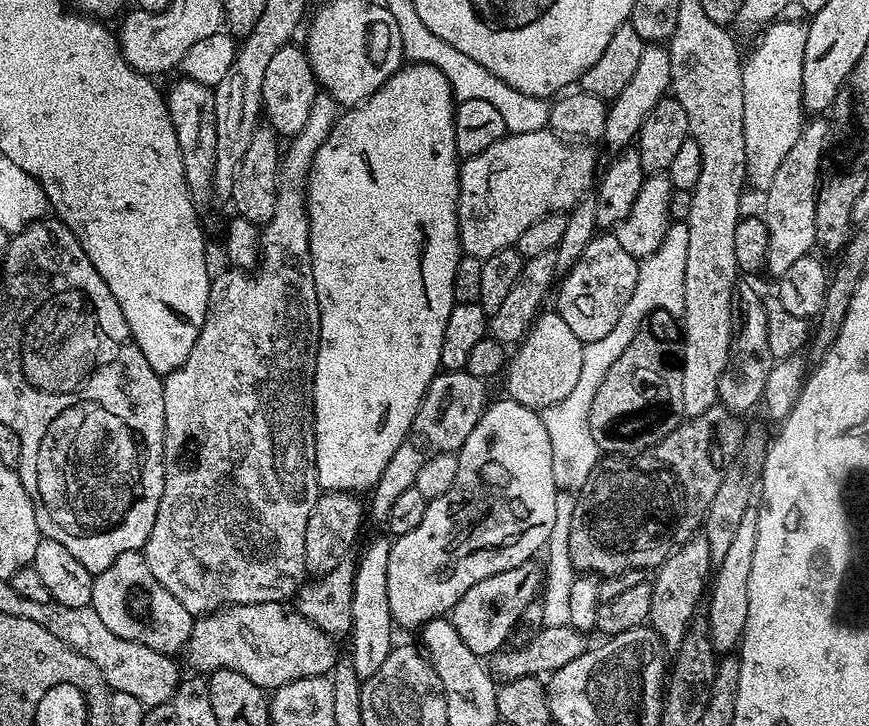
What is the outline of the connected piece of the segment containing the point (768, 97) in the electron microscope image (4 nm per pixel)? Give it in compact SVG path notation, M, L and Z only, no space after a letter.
M780 18L763 29L764 37L752 52L752 57L743 61L742 82L744 83L744 137L748 155L747 183L760 190L767 190L781 166L783 158L790 152L794 142L806 123L806 113L802 102L802 66L806 54L807 27L796 20Z

